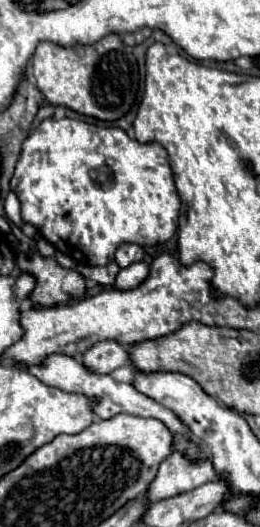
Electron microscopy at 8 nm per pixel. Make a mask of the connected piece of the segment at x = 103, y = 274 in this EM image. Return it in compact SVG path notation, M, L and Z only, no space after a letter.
M112 261L110 265L104 265L104 267L90 267L90 265L76 265L76 271L84 277L84 279L92 279L92 281L96 281L96 283L100 283L100 285L114 285L114 281L116 281L116 275L118 275L118 271L120 271L120 267Z

